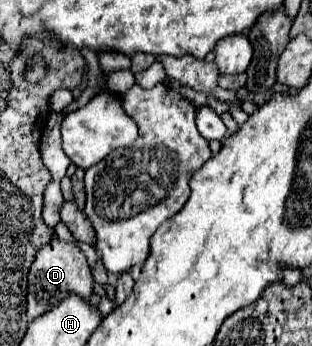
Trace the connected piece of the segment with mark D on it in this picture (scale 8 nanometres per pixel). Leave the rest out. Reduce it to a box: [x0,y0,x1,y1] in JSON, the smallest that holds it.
[27,240,95,320]

